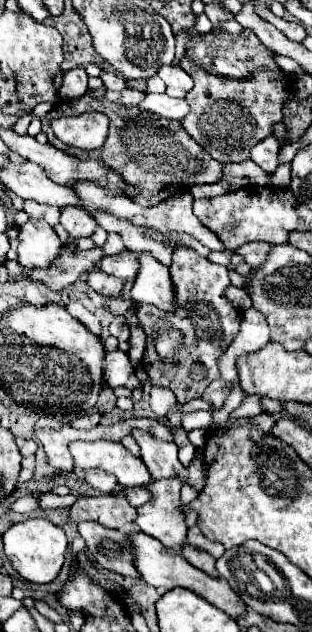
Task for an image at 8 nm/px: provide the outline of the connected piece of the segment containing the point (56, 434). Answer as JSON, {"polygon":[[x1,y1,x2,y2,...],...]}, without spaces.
{"polygon":[[70,426,36,430,36,436,38,436,40,444,44,446,44,452,48,456,50,466,54,466,56,470,64,470,64,472,74,470,74,460,70,456,68,444,74,440,86,440,86,438,82,438,82,432,84,430,76,430]]}

